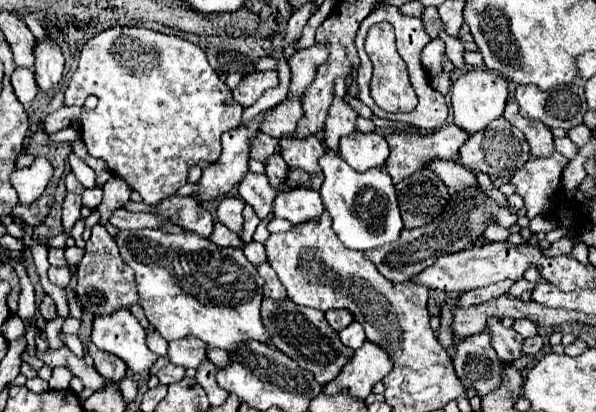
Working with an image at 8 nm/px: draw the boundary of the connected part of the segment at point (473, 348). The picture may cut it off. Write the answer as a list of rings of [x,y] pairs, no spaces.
[[[481,332],[469,336],[455,350],[455,372],[465,390],[477,390],[477,396],[487,396],[501,386],[505,362],[491,346],[491,334]]]

